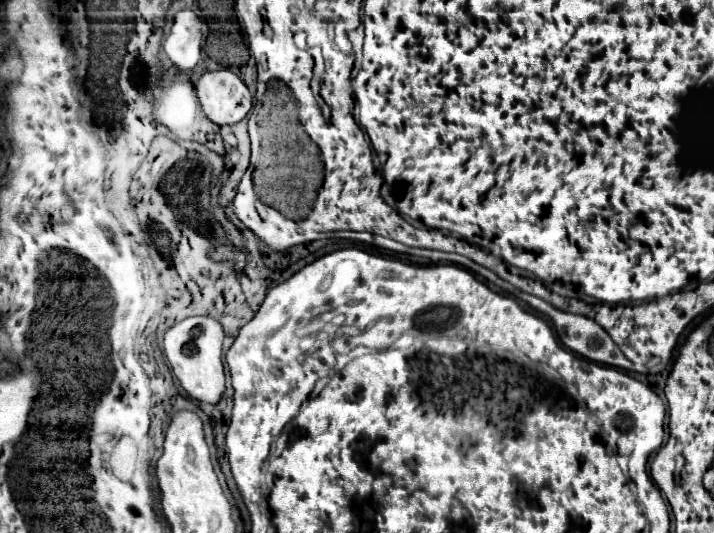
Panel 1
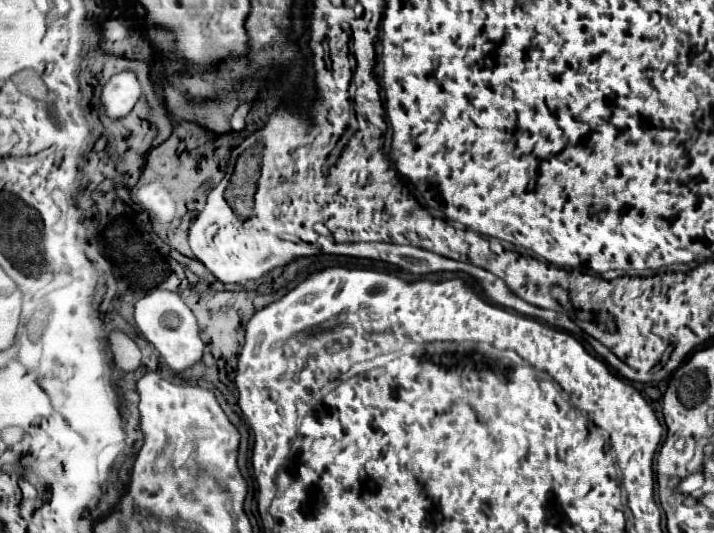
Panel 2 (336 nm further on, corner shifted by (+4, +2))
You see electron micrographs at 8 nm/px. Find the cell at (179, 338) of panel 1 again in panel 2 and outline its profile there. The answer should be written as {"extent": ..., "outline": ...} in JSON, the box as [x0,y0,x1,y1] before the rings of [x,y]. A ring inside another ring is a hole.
{"extent":[134,287,204,373],"outline":[[[158,287],[154,293],[136,301],[134,307],[136,307],[134,317],[136,317],[138,329],[156,347],[156,351],[162,355],[164,363],[172,371],[182,373],[202,359],[204,341],[200,337],[198,321],[196,321],[194,313],[190,311],[190,307],[180,299],[180,295],[176,295],[172,291],[162,291],[162,288]]]}

